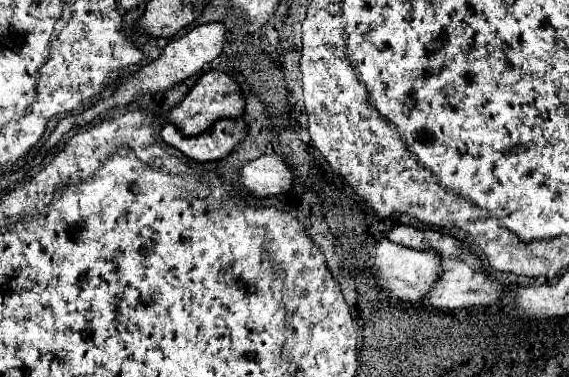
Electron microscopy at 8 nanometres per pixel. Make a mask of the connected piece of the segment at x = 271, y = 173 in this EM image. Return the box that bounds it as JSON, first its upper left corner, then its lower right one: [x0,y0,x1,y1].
[241,155,293,197]

